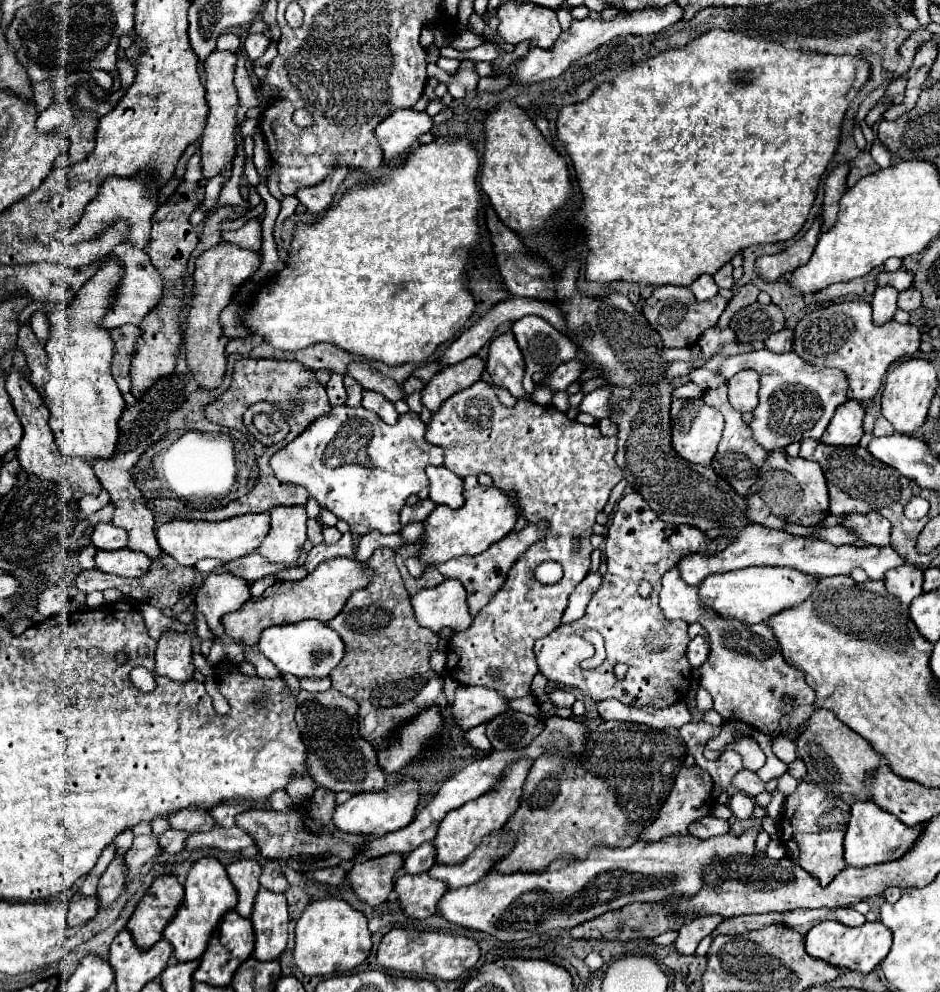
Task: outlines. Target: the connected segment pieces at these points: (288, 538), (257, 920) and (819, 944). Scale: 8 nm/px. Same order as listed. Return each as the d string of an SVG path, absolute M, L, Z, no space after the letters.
M277 505L269 513L271 531L257 549L257 553L271 563L291 565L303 555L303 543L307 541L305 507Z
M259 889L253 905L251 923L255 929L255 951L257 961L279 959L287 945L287 901L285 895Z
M821 921L805 937L805 951L821 961L827 961L839 969L851 969L861 973L871 973L891 949L891 933L881 923L863 923L861 927L845 927L839 921Z

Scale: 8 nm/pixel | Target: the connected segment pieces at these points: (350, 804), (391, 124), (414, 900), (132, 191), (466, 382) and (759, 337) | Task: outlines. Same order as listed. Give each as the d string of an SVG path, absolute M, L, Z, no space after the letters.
M405 781L399 785L389 785L383 791L371 793L357 793L343 805L337 805L333 813L333 825L339 831L353 833L353 835L377 835L383 837L391 831L399 831L413 821L415 807L419 801L419 785L415 781Z
M403 109L391 113L375 129L375 137L383 149L383 159L387 163L399 161L417 139L427 133L433 125L433 119L427 113L417 113L413 109Z
M427 873L421 875L401 875L395 879L393 891L411 919L425 919L435 913L437 901L447 891L447 885L431 879Z
M139 173L137 177L107 177L101 183L97 197L85 207L85 215L81 217L81 221L71 231L67 231L67 243L81 243L81 241L93 239L97 237L97 233L107 229L107 225L111 225L117 217L123 217L131 225L131 231L129 231L131 243L143 249L149 243L151 215L157 209L157 195L147 193L149 183L151 179L145 179L145 173Z
M477 355L467 357L459 365L445 367L443 371L435 373L435 377L425 385L423 399L421 399L423 405L429 411L437 411L445 399L449 399L457 391L477 383L481 379L483 371L485 371L485 363Z
M753 303L741 311L737 311L729 323L729 327L737 333L737 341L765 341L771 333L777 333L785 327L783 311L777 305L761 305Z

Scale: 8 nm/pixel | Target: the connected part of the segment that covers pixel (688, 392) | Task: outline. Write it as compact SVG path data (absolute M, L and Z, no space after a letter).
M687 381L683 385L679 385L675 391L673 391L673 397L687 397L687 399L693 399L693 397L703 397L705 389L701 389L697 383L693 381Z

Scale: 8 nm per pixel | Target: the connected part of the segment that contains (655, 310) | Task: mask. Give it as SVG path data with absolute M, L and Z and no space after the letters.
M663 285L663 287L655 287L653 295L645 301L643 315L649 319L653 329L657 329L657 333L661 335L665 347L681 349L681 347L693 347L697 343L697 339L717 323L717 319L723 313L725 305L727 305L727 299L723 299L721 295L713 297L709 301L697 301L689 293L687 287Z

